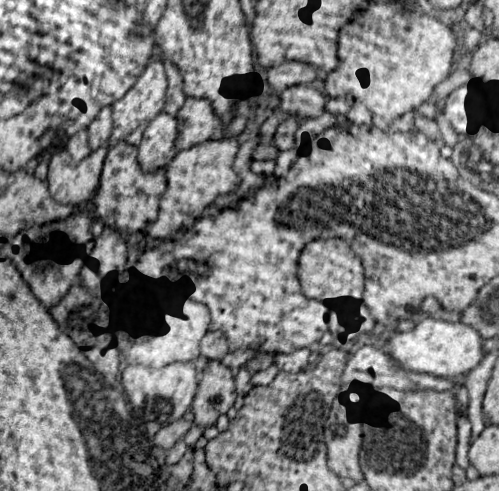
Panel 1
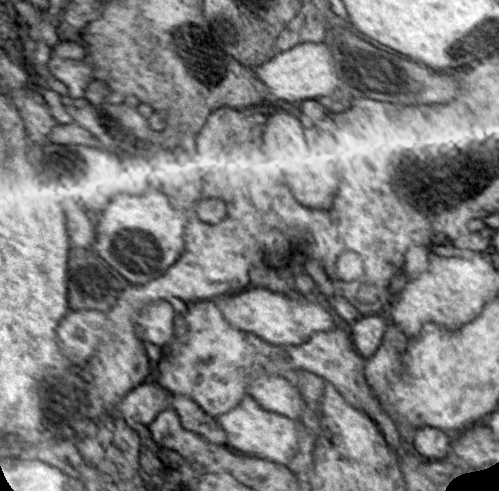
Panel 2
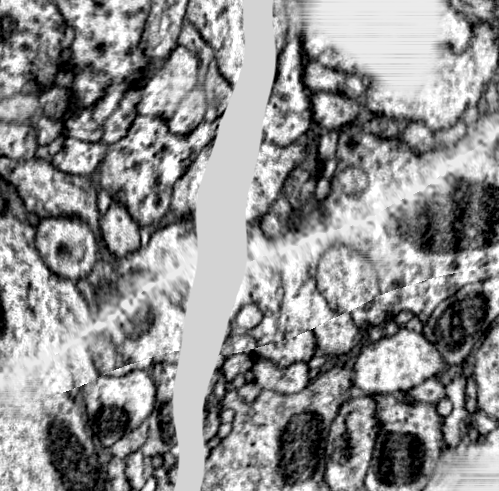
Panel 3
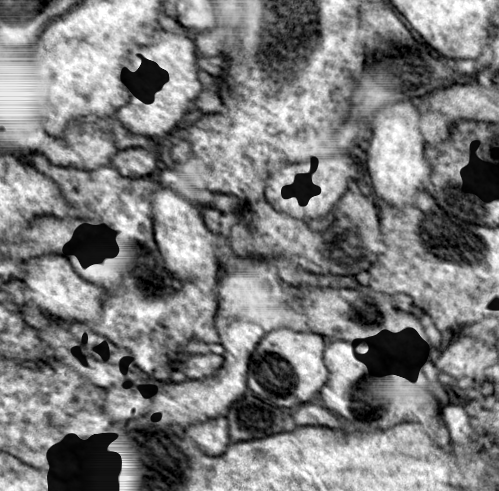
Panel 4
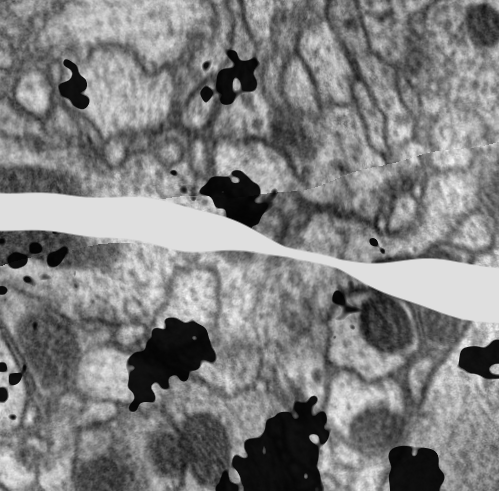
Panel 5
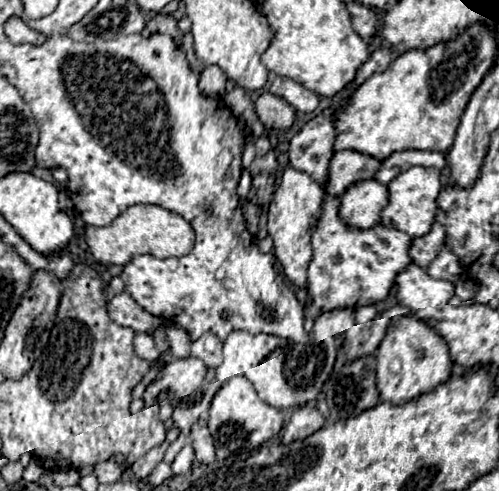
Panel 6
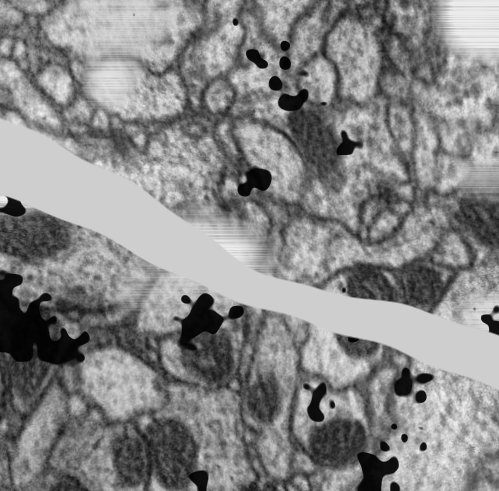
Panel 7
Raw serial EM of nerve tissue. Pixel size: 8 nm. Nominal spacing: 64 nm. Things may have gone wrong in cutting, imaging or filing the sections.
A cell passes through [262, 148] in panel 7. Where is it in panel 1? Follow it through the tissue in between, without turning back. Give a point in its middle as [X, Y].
[196, 175]

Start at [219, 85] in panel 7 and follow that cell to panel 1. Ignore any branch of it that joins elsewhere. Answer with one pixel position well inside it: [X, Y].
[305, 101]

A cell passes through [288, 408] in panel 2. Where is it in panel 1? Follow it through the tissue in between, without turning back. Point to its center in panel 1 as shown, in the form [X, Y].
[156, 149]

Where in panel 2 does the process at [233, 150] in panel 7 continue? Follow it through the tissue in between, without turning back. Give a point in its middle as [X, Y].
[341, 305]

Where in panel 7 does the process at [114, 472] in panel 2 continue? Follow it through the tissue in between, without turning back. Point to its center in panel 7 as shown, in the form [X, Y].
[489, 151]

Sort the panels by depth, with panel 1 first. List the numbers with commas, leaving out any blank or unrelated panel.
1, 6, 3, 2, 5, 4, 7

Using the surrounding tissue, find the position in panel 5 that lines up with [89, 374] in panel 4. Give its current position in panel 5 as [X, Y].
[403, 118]

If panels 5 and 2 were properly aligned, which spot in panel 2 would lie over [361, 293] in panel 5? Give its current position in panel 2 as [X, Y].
[171, 261]

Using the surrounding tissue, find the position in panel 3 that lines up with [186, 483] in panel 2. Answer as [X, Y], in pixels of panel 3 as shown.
[83, 75]

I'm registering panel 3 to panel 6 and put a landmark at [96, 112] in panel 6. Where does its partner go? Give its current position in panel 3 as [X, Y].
[461, 233]

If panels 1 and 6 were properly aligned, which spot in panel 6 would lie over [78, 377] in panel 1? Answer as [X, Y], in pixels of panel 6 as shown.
[312, 455]

